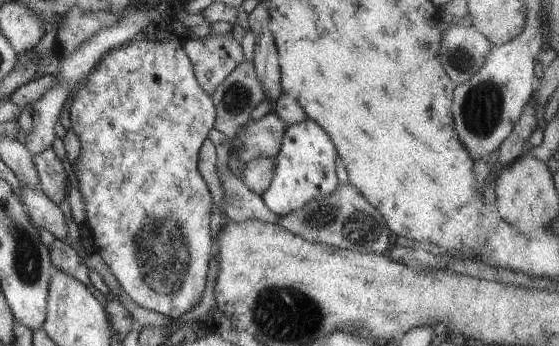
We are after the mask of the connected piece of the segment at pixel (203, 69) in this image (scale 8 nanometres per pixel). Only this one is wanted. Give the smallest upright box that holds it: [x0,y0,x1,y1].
[184,34,243,95]

